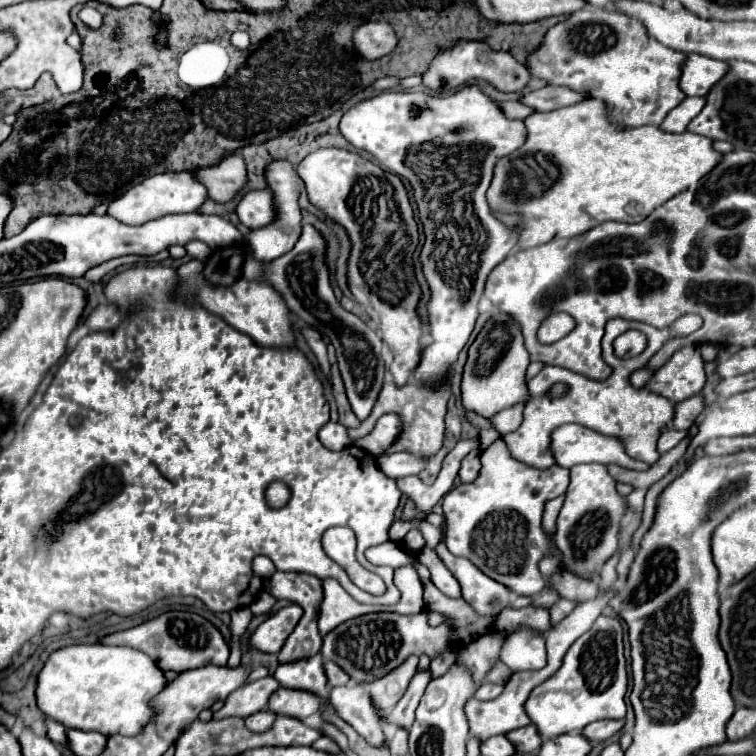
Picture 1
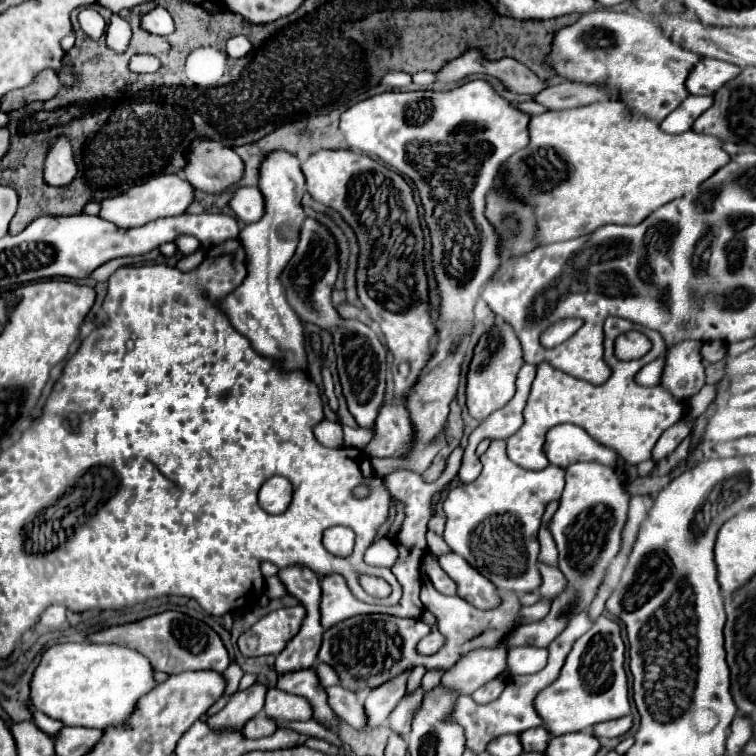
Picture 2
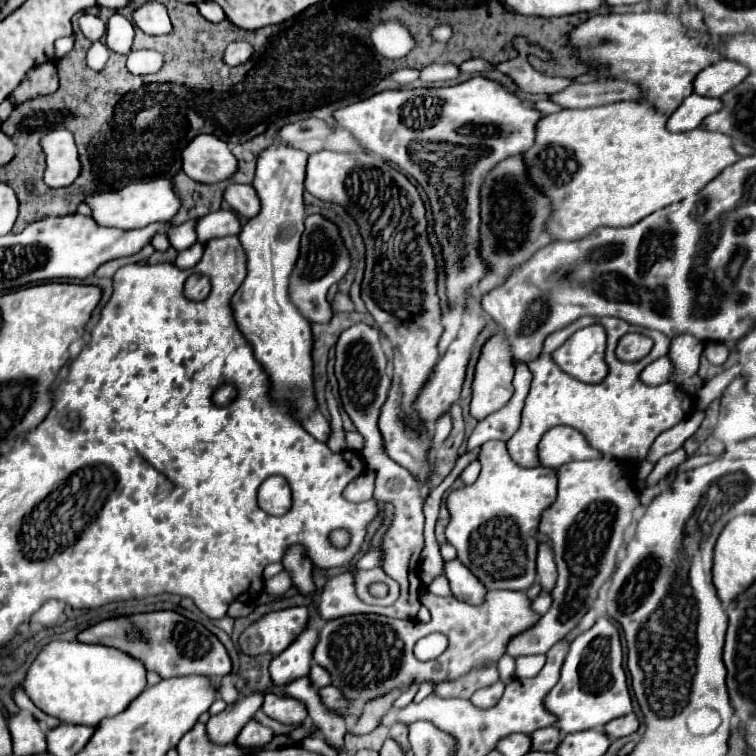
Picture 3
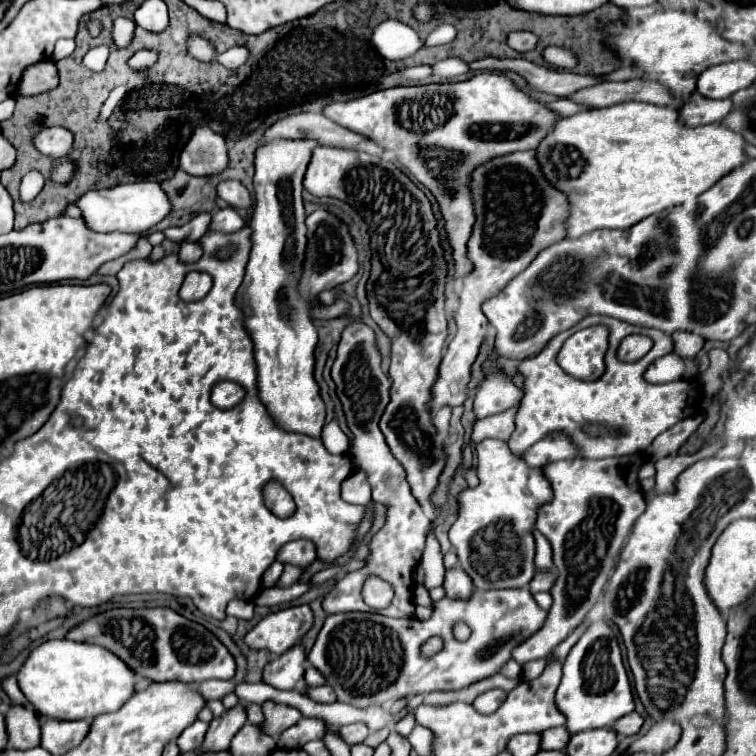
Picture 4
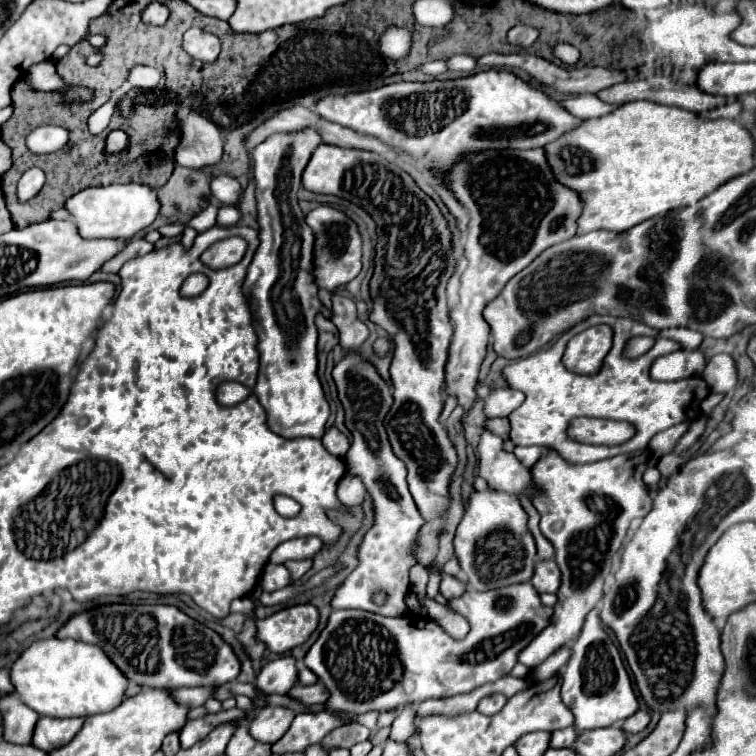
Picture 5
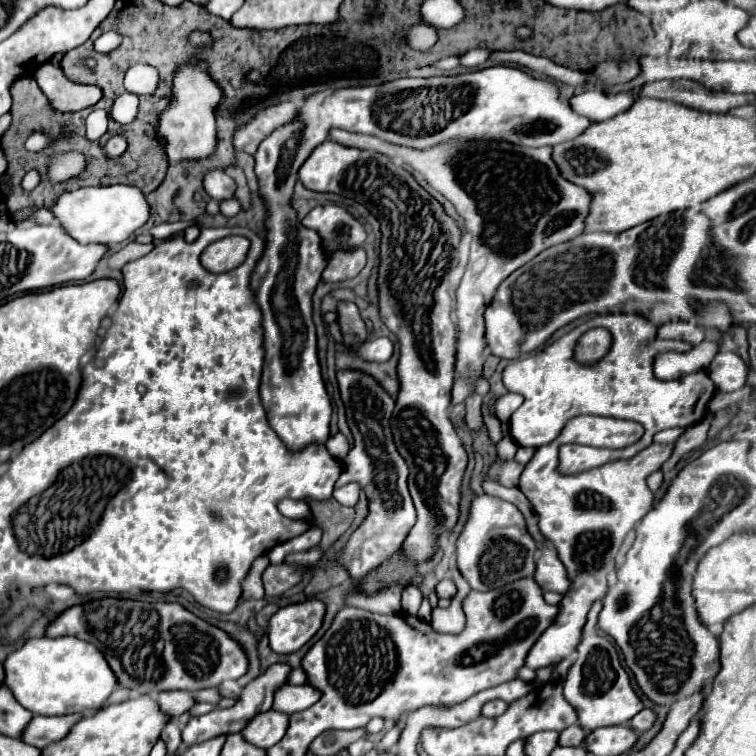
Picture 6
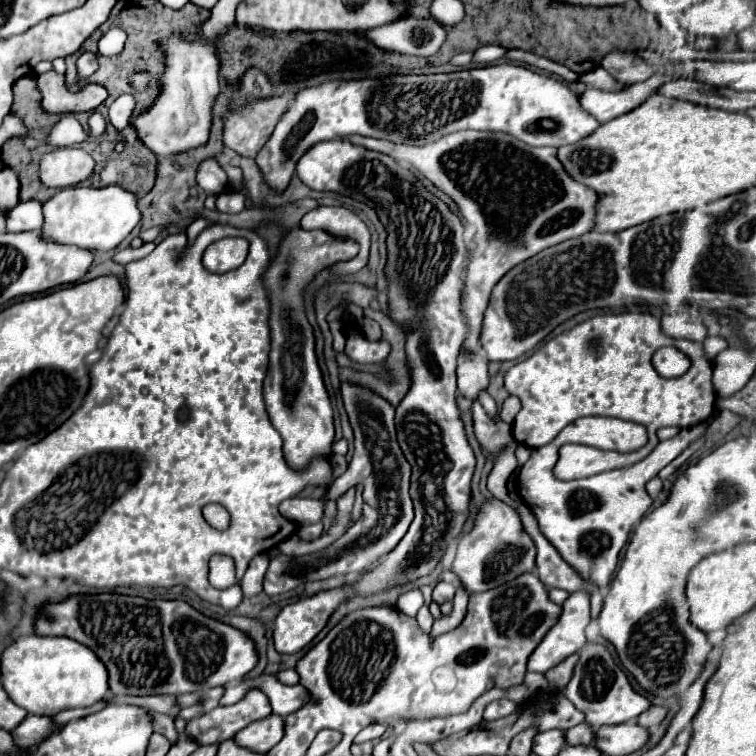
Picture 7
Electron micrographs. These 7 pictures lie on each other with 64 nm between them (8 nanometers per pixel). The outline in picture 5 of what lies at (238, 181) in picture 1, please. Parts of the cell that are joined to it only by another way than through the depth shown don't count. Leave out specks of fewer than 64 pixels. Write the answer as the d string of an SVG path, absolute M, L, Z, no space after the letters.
M188 112L184 118L176 116L176 126L182 136L182 142L178 142L176 148L176 164L186 168L202 168L216 164L222 158L222 134L212 120L202 116L202 112Z

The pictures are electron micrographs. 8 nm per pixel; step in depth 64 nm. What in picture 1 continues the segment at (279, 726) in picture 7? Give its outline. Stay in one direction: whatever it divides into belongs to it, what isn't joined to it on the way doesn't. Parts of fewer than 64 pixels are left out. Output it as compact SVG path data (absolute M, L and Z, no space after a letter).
M276 688L268 700L268 710L278 716L294 716L296 720L306 720L310 714L320 710L320 698L302 690Z

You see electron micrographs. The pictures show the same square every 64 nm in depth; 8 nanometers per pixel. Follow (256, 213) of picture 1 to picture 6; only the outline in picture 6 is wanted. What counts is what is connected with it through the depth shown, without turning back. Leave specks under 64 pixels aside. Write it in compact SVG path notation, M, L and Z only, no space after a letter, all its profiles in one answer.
M218 168L206 172L206 178L202 180L202 184L204 184L206 194L210 198L218 200L218 202L232 198L234 196L234 190L236 190L234 180L224 170L218 170Z

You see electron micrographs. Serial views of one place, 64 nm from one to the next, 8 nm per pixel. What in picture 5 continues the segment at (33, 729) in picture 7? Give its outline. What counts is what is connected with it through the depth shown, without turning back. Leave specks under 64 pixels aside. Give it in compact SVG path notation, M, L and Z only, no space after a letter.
M38 718L34 728L34 746L50 752L62 744L68 744L82 728L84 718Z

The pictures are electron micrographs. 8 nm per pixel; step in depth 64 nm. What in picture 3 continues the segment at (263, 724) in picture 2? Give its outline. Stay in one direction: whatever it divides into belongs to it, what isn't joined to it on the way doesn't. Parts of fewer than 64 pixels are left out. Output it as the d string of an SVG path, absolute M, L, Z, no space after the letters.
M250 720L242 732L236 738L236 744L244 750L262 750L270 740L274 738L274 732L270 728L264 728L260 722Z

